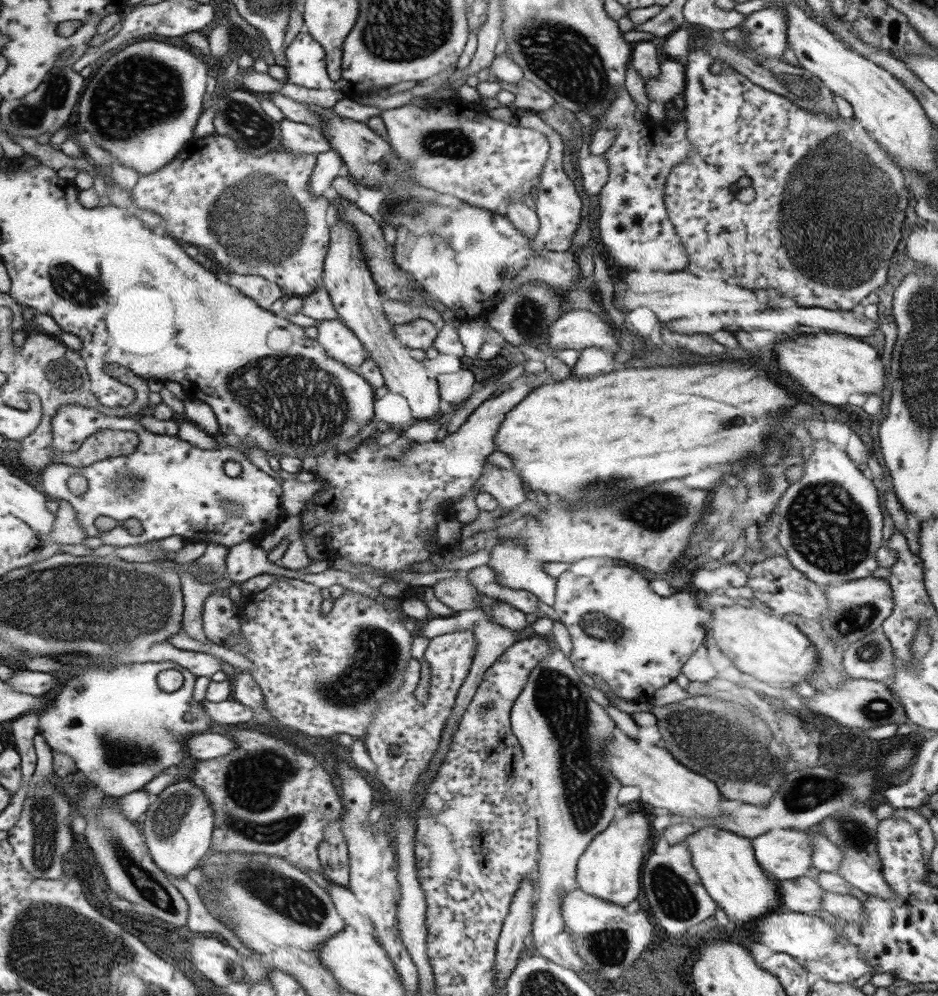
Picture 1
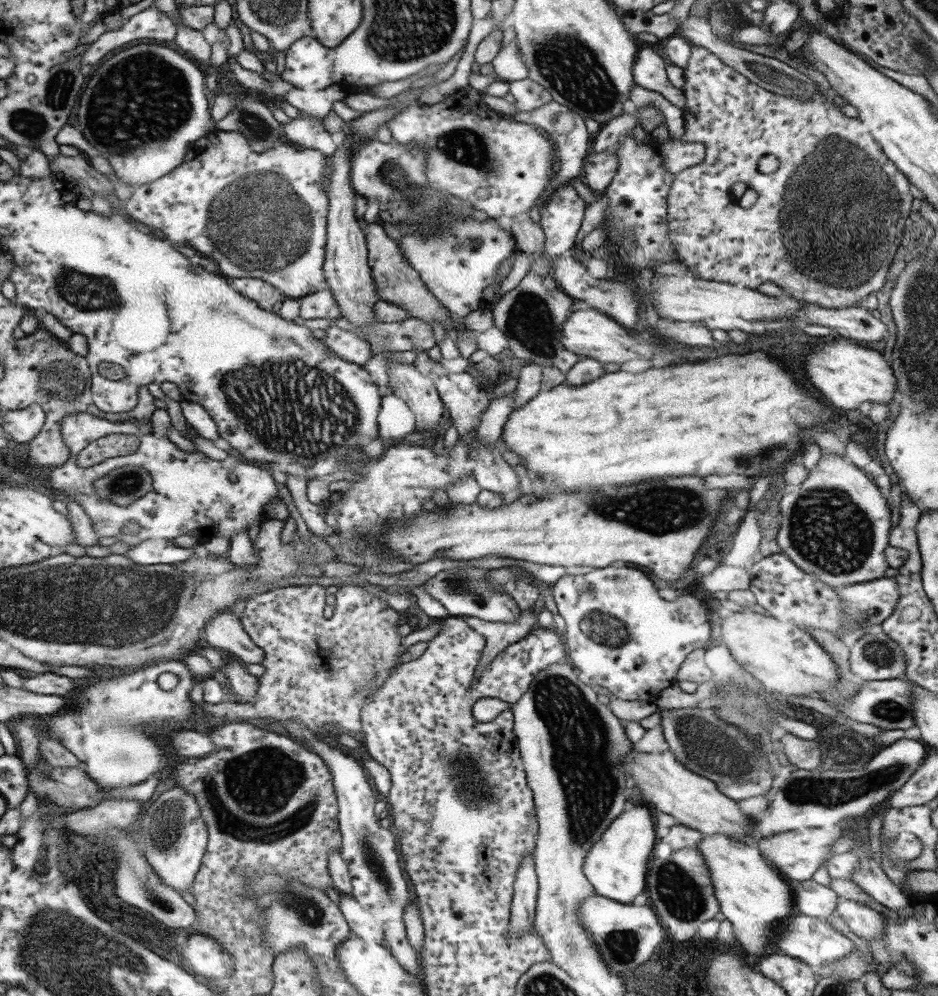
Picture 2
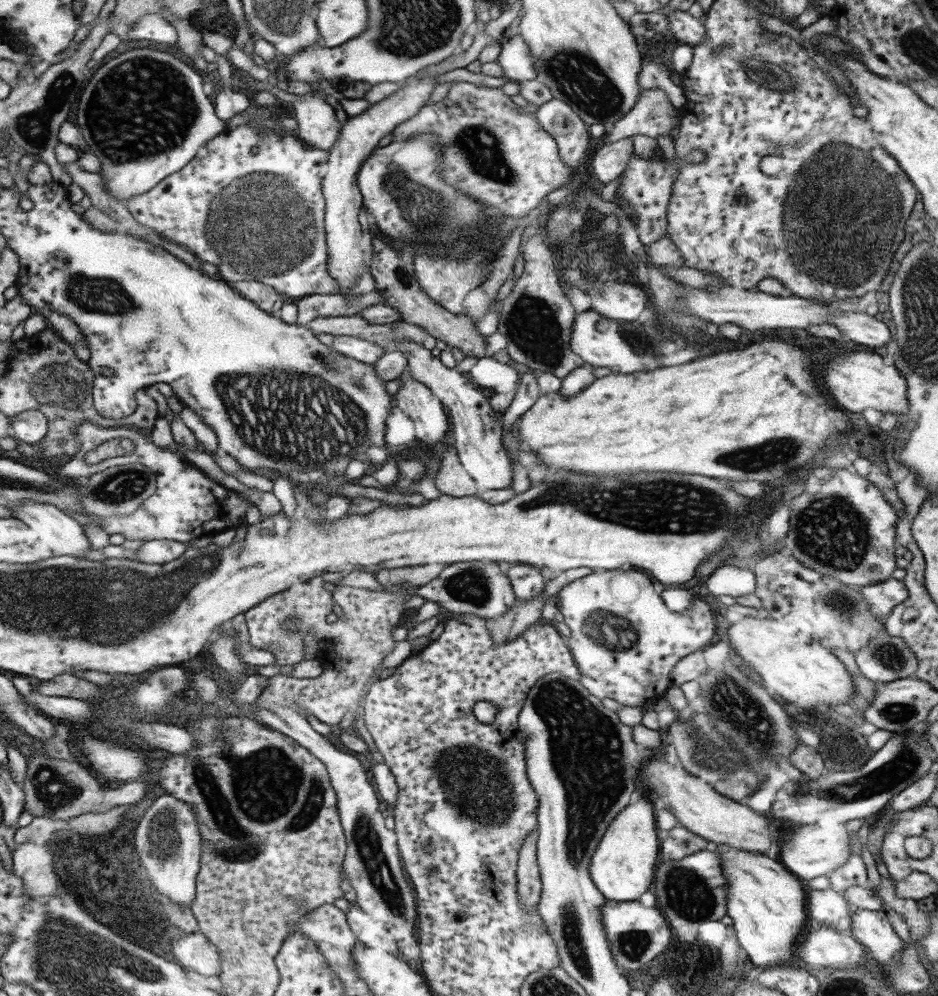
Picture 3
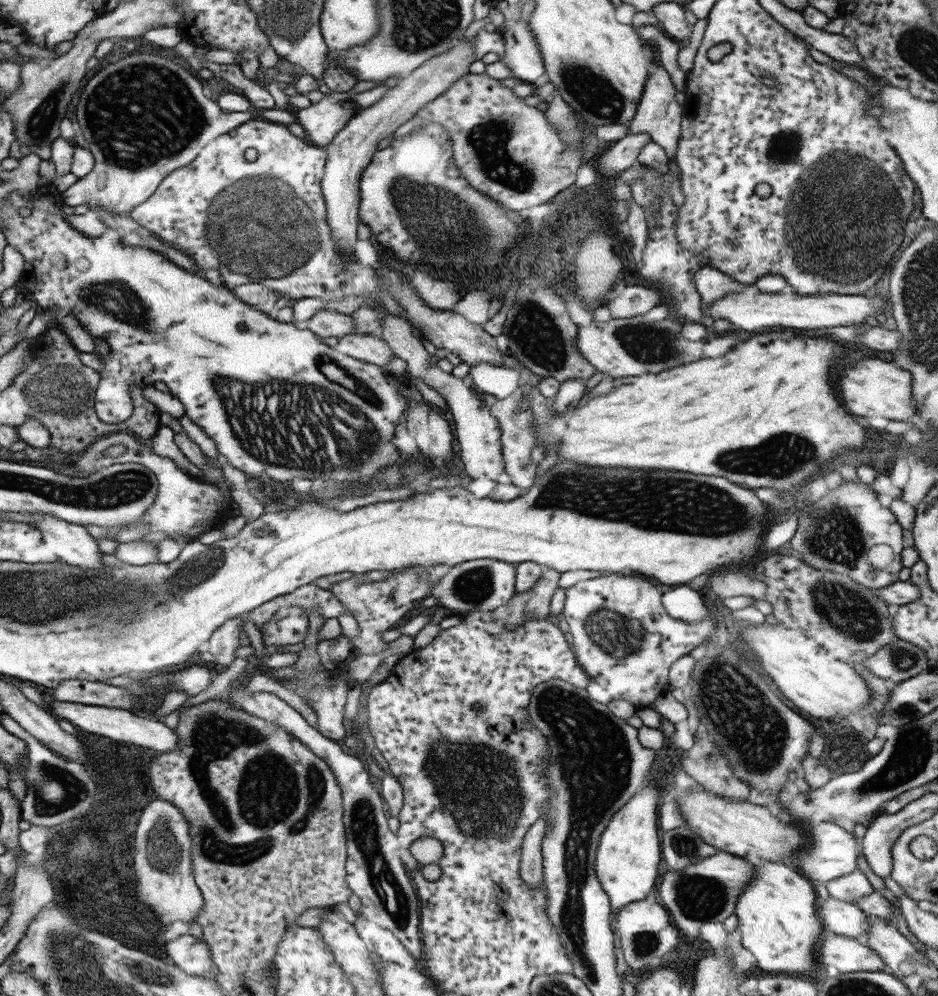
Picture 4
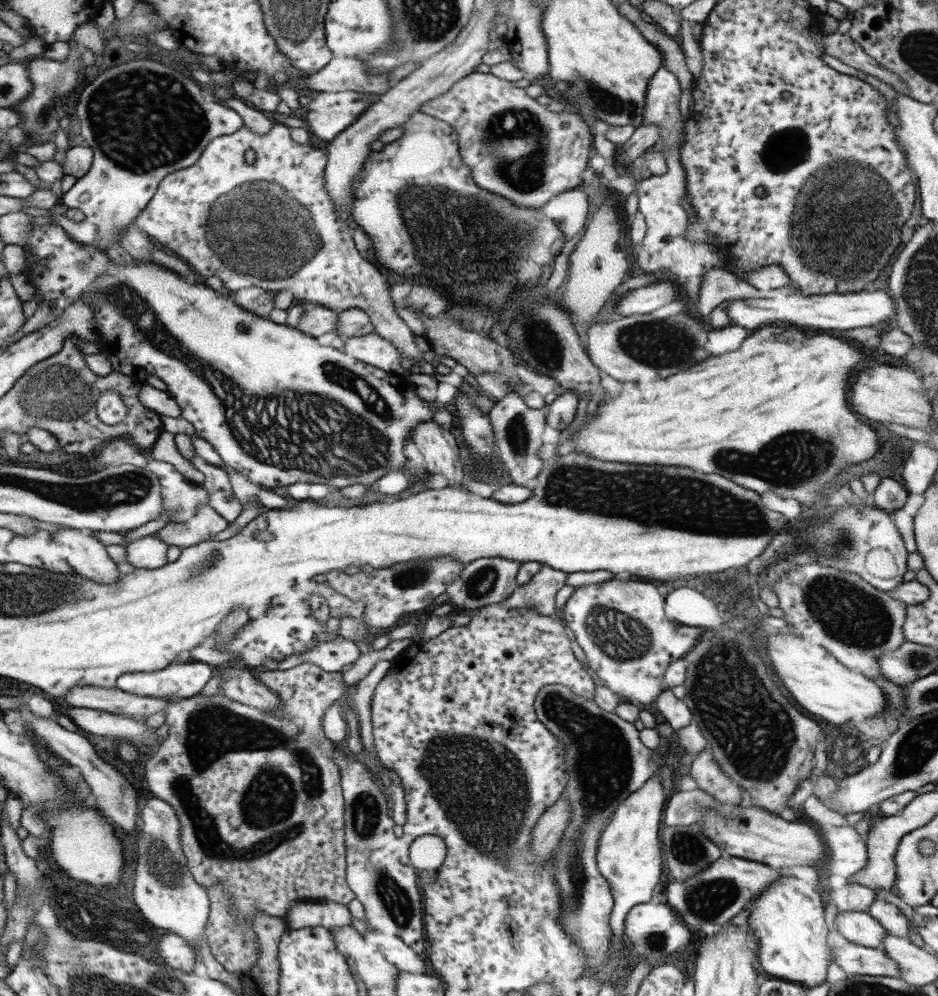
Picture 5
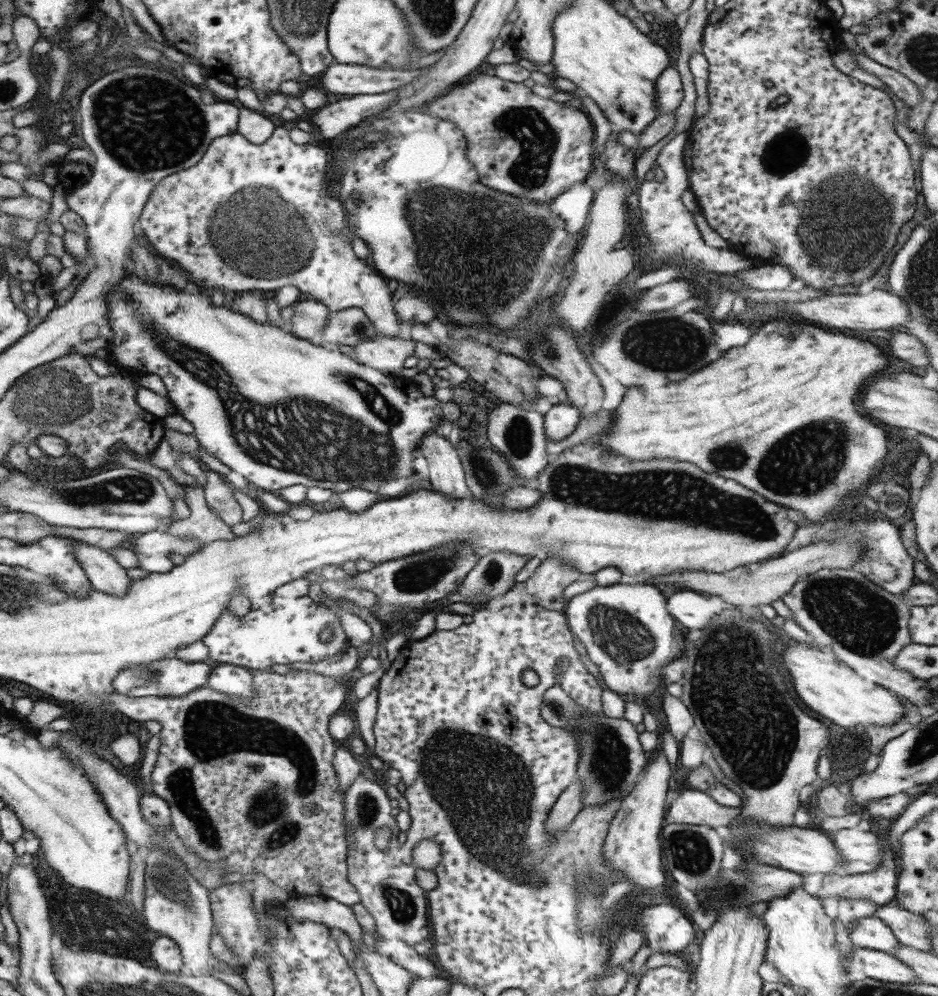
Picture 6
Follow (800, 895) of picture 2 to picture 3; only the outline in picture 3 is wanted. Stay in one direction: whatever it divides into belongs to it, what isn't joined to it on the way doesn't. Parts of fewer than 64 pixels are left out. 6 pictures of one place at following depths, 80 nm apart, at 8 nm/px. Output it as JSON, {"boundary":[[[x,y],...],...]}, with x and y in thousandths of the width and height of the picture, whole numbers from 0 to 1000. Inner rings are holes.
{"boundary":[[[855,885],[857,890],[858,914],[861,922],[871,923],[883,927],[893,936],[905,938],[906,930],[906,908],[888,893],[870,894],[861,885]]]}

